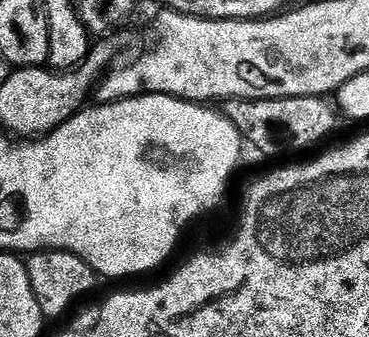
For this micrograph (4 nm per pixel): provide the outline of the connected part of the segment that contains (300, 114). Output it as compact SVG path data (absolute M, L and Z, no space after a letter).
M326 96L321 97L282 97L269 99L245 99L233 97L224 100L221 111L237 127L240 137L248 146L267 157L283 157L286 153L303 153L314 145L319 145L341 121L336 106L331 105Z

